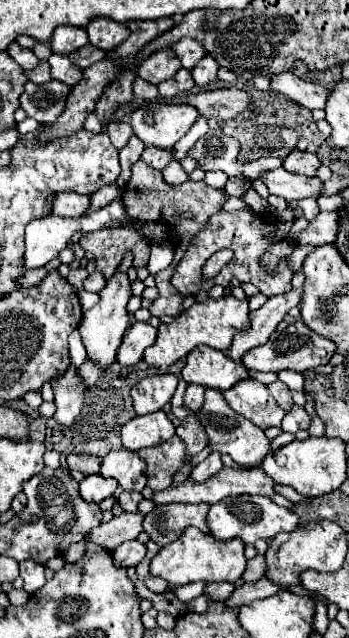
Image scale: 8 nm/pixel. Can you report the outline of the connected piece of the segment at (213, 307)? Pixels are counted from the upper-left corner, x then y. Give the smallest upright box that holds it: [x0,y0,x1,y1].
[145,294,249,368]

